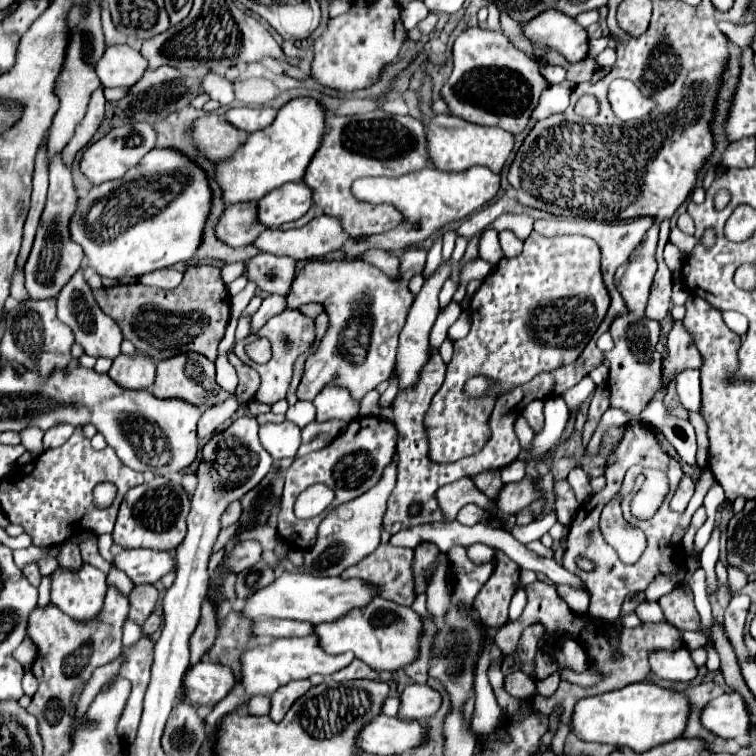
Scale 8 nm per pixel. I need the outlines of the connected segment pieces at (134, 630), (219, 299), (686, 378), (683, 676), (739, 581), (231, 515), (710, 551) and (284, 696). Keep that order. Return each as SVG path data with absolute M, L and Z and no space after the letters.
M127 620L123 626L123 645L133 646L139 642L139 638L141 638L141 628L133 620Z
M211 264L191 266L185 270L183 282L167 292L157 292L137 282L101 288L95 290L93 296L99 308L121 326L123 336L131 340L141 354L157 362L185 352L197 352L213 362L217 360L217 346L229 322L229 300L221 280L221 268Z
M688 369L675 377L679 400L685 410L699 412L701 410L701 381L698 369Z
M687 648L675 652L653 652L649 656L651 668L659 678L673 682L691 682L697 676L697 666Z
M727 566L727 572L729 572L729 594L735 594L747 584L747 574L733 566Z
M235 500L235 502L231 502L231 504L227 506L227 510L223 512L223 518L221 518L223 528L225 528L225 526L229 526L229 524L233 524L233 522L237 522L237 520L239 520L239 516L241 516L241 502L239 502L239 500Z
M719 526L713 528L711 532L711 538L707 542L707 546L703 548L703 570L707 572L707 584L709 584L709 592L715 592L715 562L719 560L719 536L721 536L721 530Z
M297 680L297 682L289 682L285 686L281 686L273 696L271 696L271 720L273 722L281 722L283 716L287 714L287 710L293 706L293 702L297 698L301 698L307 690L311 688L309 680Z

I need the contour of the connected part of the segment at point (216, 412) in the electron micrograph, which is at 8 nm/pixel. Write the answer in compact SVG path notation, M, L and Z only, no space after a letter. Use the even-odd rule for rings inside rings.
M229 400L229 402L223 402L221 406L211 406L209 410L205 410L199 420L199 430L197 430L199 438L209 440L217 432L217 428L239 410L239 406L241 404L237 400Z

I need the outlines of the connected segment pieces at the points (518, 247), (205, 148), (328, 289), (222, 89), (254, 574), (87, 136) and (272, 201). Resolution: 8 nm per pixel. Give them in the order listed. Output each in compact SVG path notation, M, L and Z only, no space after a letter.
M509 230L499 232L499 242L501 242L501 248L503 248L505 256L517 256L523 250L523 242Z
M205 114L191 124L191 138L197 152L209 160L225 160L233 148L245 142L245 132L229 126L221 114Z
M405 250L397 280L365 262L313 260L301 268L287 296L287 308L298 309L309 302L321 304L329 316L329 328L317 352L313 352L305 362L303 380L297 388L299 400L313 400L327 382L345 386L351 390L353 398L359 400L369 390L377 388L377 384L389 380L395 366L397 338L405 324L405 314L413 304L413 294L407 284L415 274L423 272L425 260L427 250Z
M207 72L203 76L201 86L213 100L223 102L223 104L233 102L233 84L225 76L221 76L217 72Z
M261 560L237 576L237 582L235 582L237 598L245 600L247 594L253 594L253 590L261 590L269 586L273 580L275 580L275 570Z
M97 88L93 94L91 94L91 100L89 100L89 106L87 106L87 114L85 118L79 122L77 130L75 130L75 136L69 140L69 144L63 148L63 158L65 158L65 164L71 166L75 154L91 140L91 136L97 132L101 120L103 120L103 112L105 112L105 96L103 96L103 90Z
M287 182L259 198L257 220L267 228L279 228L285 222L301 218L311 206L313 198L305 182Z

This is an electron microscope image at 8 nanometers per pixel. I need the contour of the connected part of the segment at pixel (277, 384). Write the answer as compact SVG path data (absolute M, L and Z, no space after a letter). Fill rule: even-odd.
M285 310L285 312L281 312L281 314L273 316L273 318L269 318L267 324L265 324L261 330L257 330L255 334L249 334L245 340L241 340L241 342L235 344L233 352L239 356L239 360L241 360L243 364L251 366L253 370L257 370L259 376L261 376L261 386L259 386L259 390L257 390L257 394L255 394L255 400L259 400L259 402L263 402L263 404L275 404L277 400L285 398L287 388L289 388L289 382L291 382L291 374L293 374L293 362L297 360L299 354L303 354L305 350L311 348L313 340L315 340L313 320L307 318L307 316L303 316L299 310ZM257 336L269 338L269 342L271 342L271 346L273 346L273 358L271 358L267 364L263 364L263 366L261 366L261 364L255 364L255 362L245 354L245 344L253 342Z

